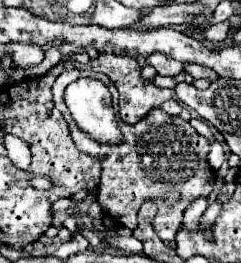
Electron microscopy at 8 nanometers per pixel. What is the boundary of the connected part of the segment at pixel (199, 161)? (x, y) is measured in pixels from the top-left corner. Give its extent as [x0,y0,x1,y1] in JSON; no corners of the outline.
[53,69,213,247]

